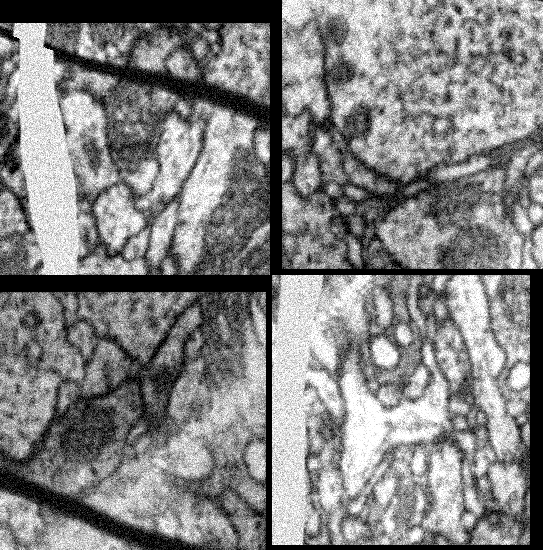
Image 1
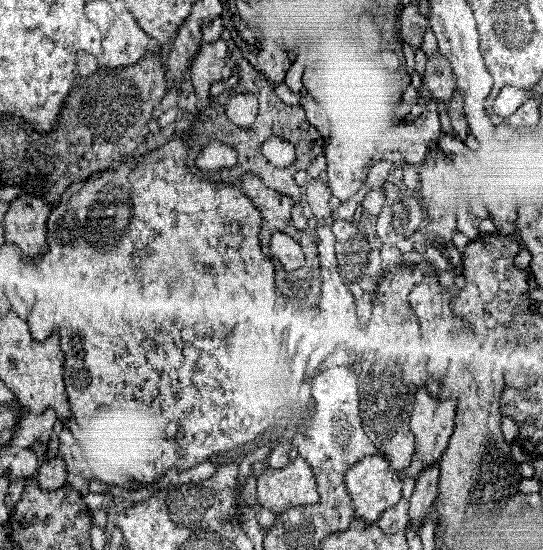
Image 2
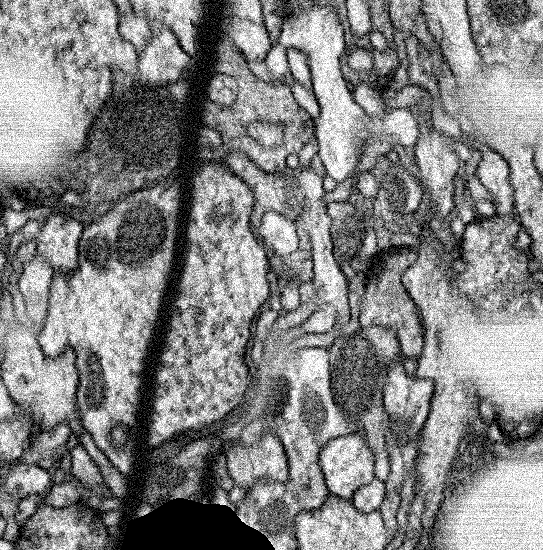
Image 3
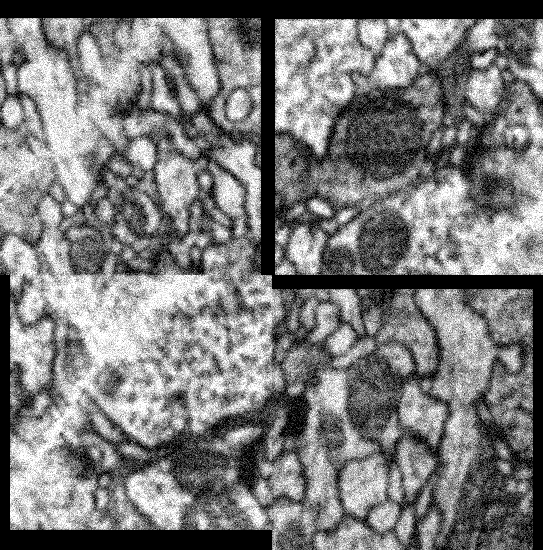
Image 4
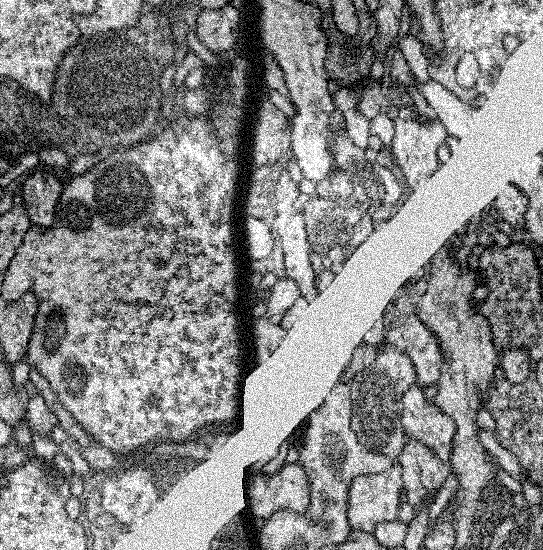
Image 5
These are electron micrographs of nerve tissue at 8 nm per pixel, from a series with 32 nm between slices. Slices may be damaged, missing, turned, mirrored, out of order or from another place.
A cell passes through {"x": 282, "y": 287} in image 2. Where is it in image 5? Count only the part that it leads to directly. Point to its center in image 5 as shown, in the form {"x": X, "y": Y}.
{"x": 273, "y": 264}

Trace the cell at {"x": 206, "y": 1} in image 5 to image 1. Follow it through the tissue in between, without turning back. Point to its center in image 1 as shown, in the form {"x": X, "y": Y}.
{"x": 194, "y": 345}

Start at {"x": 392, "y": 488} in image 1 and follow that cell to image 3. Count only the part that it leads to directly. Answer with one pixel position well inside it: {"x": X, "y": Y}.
{"x": 367, "y": 186}

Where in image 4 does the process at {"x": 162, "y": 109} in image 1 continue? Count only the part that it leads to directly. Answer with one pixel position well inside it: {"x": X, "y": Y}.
{"x": 375, "y": 382}

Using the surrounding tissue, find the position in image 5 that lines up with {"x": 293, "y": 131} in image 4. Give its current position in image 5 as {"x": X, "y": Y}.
{"x": 15, "y": 79}

